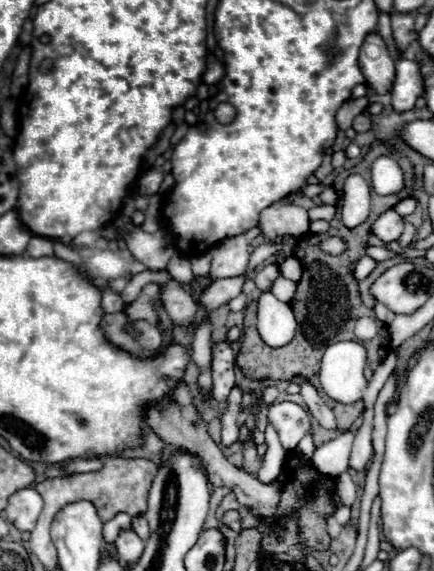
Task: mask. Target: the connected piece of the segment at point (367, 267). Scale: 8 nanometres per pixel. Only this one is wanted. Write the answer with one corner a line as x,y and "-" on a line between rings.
363,256
361,260
357,260
353,274
357,276
357,280
363,280
365,276
369,276
369,274
373,272
373,268
375,268
375,266
377,266
377,262
375,262
375,260
371,260
369,256

